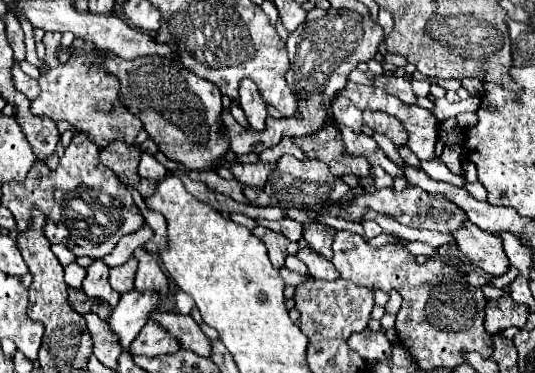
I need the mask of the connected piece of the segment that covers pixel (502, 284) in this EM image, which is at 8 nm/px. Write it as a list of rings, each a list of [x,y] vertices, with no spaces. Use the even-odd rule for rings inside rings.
[[[511,266],[507,273],[501,276],[493,277],[490,281],[488,281],[488,284],[500,289],[504,289],[506,286],[509,286],[513,282],[518,274],[519,271],[515,267]]]

